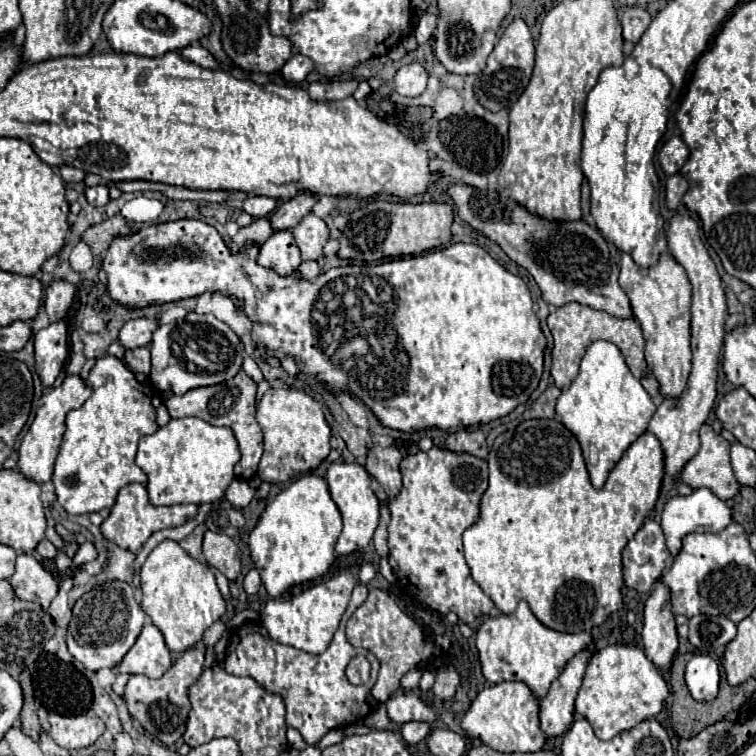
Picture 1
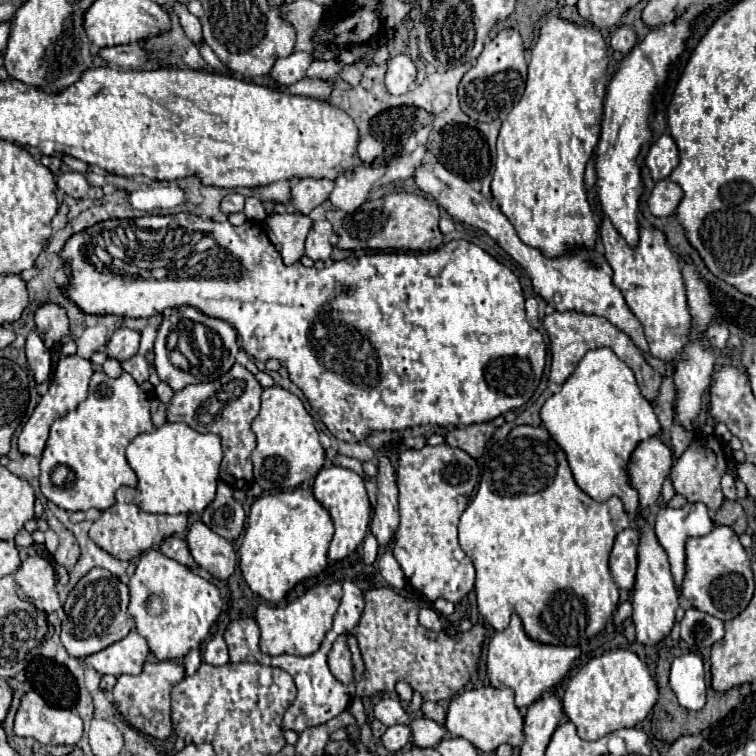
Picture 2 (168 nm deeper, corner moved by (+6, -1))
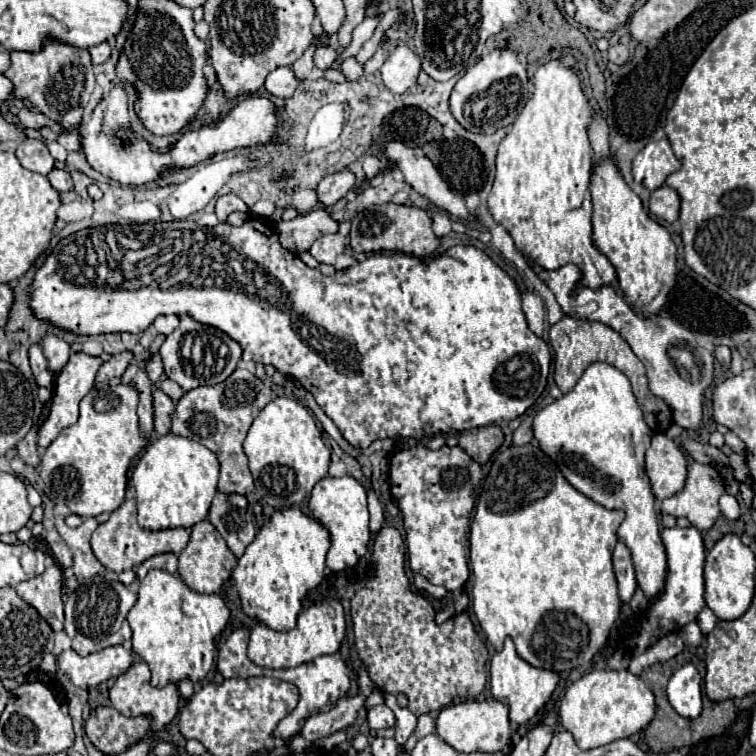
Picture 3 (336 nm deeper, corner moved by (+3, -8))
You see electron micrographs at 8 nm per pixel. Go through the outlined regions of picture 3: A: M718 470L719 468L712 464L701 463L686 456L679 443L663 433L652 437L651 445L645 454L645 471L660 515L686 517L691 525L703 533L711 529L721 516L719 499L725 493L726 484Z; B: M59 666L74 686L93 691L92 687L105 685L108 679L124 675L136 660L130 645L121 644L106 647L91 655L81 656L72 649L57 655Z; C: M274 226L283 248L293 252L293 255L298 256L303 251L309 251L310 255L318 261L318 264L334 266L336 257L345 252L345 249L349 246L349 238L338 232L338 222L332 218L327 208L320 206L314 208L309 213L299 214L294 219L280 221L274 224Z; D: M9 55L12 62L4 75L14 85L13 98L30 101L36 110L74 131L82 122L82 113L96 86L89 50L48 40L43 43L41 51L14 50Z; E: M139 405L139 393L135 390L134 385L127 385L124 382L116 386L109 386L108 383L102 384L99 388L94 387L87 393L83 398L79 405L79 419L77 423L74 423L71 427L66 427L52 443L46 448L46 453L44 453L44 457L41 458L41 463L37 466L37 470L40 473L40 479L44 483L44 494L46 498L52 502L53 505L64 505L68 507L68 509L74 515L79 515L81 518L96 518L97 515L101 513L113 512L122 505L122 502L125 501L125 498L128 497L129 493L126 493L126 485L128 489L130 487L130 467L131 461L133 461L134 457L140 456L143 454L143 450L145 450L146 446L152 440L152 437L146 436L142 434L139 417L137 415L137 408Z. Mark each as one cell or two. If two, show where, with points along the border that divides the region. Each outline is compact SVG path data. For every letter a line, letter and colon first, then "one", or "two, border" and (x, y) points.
A: two, border (688, 457), (683, 486), (674, 494), (663, 498), (658, 503)
B: one
C: two, border (337, 232), (322, 234), (313, 242), (309, 250)
D: one
E: one

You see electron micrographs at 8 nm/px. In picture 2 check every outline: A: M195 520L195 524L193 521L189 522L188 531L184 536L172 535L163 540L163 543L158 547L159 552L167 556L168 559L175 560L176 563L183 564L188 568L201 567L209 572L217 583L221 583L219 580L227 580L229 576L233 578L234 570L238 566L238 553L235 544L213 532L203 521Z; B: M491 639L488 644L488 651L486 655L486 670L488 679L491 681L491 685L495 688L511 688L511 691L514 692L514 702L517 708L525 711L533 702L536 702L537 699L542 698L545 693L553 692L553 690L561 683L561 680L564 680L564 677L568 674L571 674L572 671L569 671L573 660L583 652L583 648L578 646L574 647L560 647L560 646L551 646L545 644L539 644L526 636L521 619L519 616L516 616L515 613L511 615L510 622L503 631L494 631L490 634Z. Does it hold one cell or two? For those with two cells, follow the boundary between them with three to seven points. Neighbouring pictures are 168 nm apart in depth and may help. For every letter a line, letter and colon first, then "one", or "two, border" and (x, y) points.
A: two, border (183, 536), (192, 559), (198, 565)
B: one

